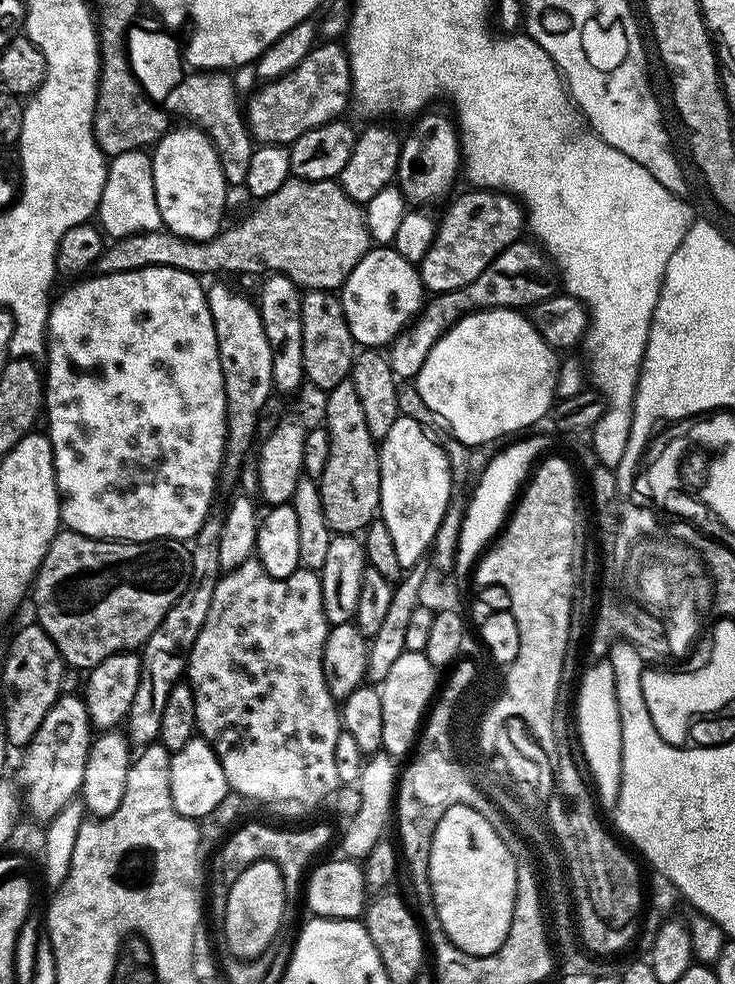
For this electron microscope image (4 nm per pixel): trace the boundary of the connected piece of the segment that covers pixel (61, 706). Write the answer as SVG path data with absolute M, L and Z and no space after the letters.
M61 695L54 706L50 706L46 718L42 718L38 734L34 734L23 753L25 756L20 764L18 783L27 815L29 812L34 819L47 822L55 818L62 806L79 797L82 778L86 774L88 748L93 739L92 719L88 716L83 695Z

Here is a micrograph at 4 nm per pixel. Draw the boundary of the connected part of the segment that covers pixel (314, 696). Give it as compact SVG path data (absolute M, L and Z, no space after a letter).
M253 558L236 568L227 569L221 575L218 586L214 586L210 614L206 614L206 622L188 655L186 682L192 687L194 694L197 733L218 754L218 762L222 762L222 774L226 774L229 789L244 797L245 801L261 800L264 804L280 804L283 800L297 800L300 804L316 804L319 800L327 801L341 785L338 769L334 766L334 746L342 731L342 712L330 690L326 690L326 678L322 674L322 646L326 646L329 627L329 622L324 617L319 572L310 572L307 568L299 567L294 574L290 574L290 578L270 578L259 559Z

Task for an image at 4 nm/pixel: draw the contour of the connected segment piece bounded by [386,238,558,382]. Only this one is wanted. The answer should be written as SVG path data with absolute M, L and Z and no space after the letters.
M520 238L497 254L486 270L474 282L461 289L435 293L420 309L416 319L402 329L387 349L386 355L394 374L401 381L411 381L422 370L426 354L438 342L438 338L450 330L467 314L482 308L515 308L531 310L535 304L557 295L558 273L556 265L539 244L528 238Z

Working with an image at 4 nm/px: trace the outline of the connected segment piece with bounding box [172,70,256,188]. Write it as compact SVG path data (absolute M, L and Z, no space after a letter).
M220 70L211 72L194 72L189 78L183 79L178 89L178 95L172 102L183 108L186 115L190 116L191 123L203 129L211 138L212 144L219 154L222 162L223 176L229 187L243 187L246 176L250 170L250 158L256 147L247 127L243 111L238 111L238 98L234 90L234 84L227 73Z

